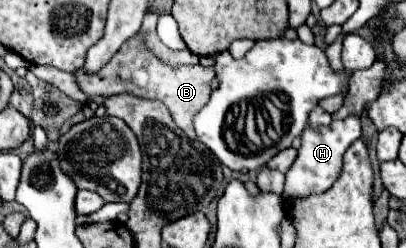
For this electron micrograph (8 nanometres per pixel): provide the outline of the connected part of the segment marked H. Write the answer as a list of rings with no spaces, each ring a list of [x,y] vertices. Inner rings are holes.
[[[357,114],[347,116],[345,120],[333,120],[329,126],[311,128],[307,126],[301,134],[301,146],[297,150],[297,158],[293,166],[289,168],[283,198],[297,198],[297,196],[309,196],[309,194],[323,194],[327,192],[335,180],[341,176],[343,170],[343,154],[347,148],[361,138],[361,122]]]

